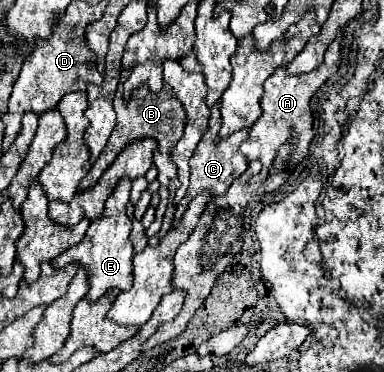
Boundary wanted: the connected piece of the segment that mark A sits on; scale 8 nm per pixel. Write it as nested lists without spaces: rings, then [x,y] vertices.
[[[345,28],[339,32],[339,36],[331,42],[325,60],[319,68],[315,68],[313,72],[307,74],[289,74],[287,66],[279,66],[279,70],[275,70],[275,74],[271,74],[271,78],[267,78],[265,82],[265,92],[261,98],[261,110],[263,114],[259,116],[259,120],[249,128],[249,138],[241,144],[241,152],[247,156],[247,160],[261,160],[263,170],[255,176],[255,180],[265,180],[269,166],[273,164],[277,150],[293,136],[291,132],[295,130],[297,136],[297,148],[293,150],[291,160],[297,164],[301,158],[307,156],[309,152],[309,144],[313,138],[313,110],[311,110],[311,98],[313,94],[339,70],[341,64],[341,42],[343,42],[343,34]]]

